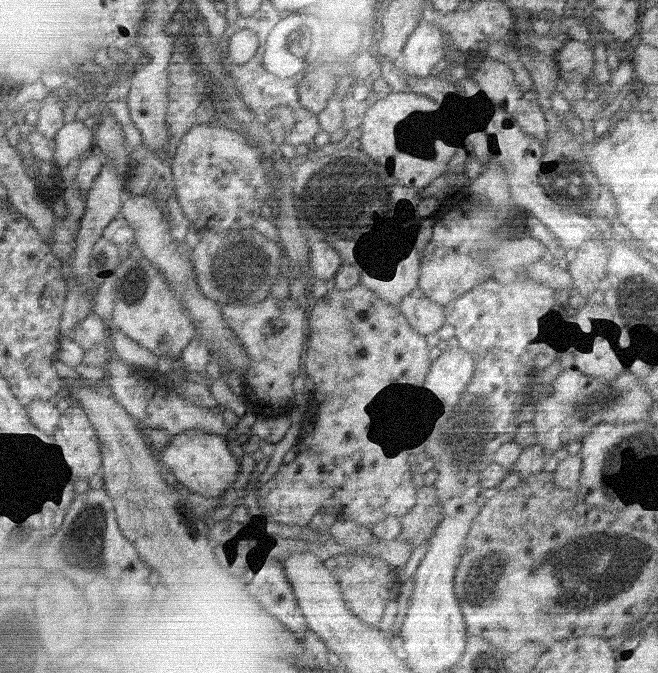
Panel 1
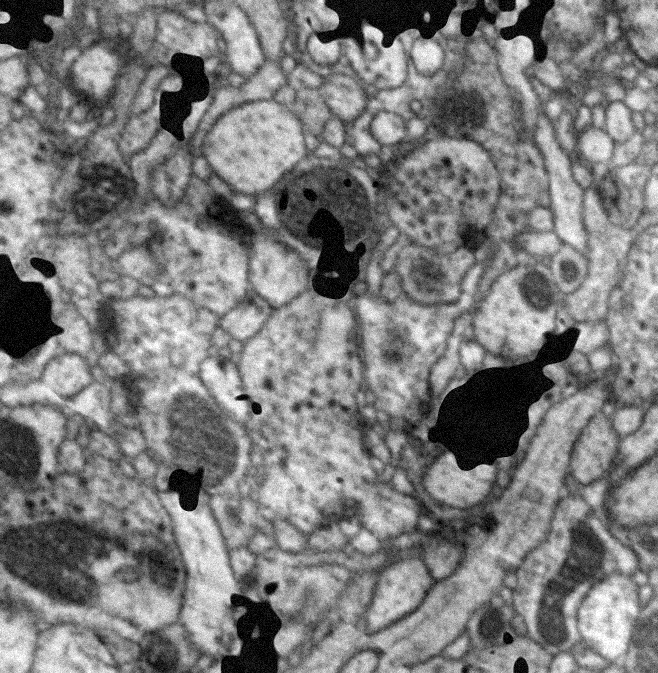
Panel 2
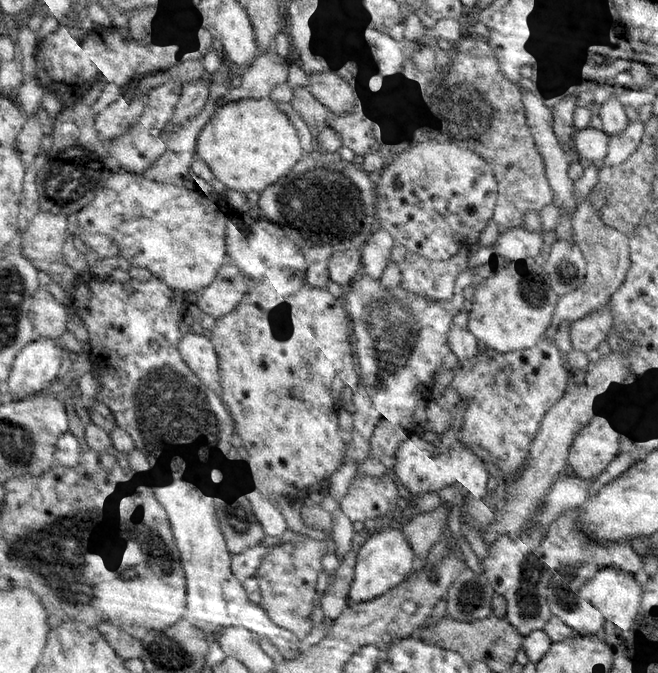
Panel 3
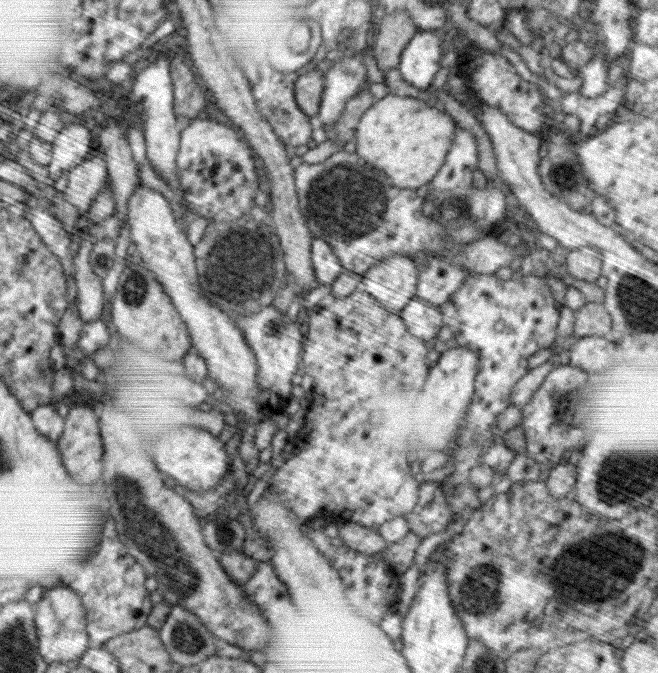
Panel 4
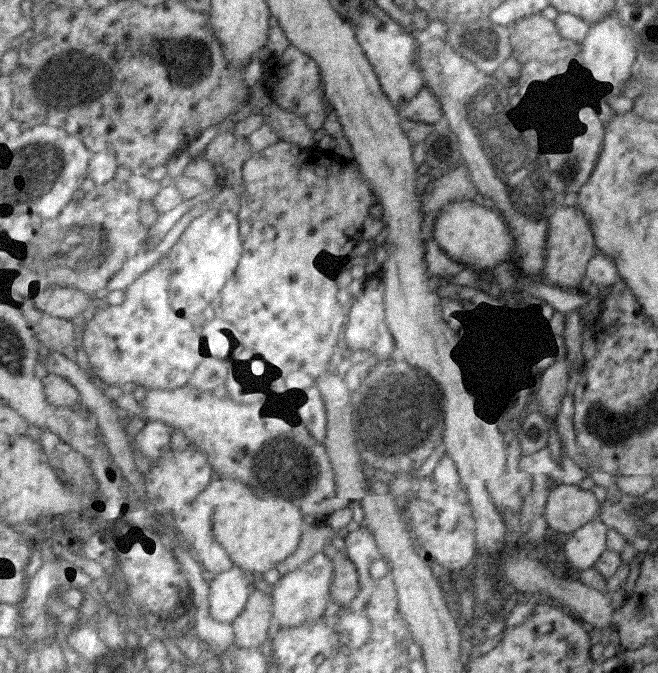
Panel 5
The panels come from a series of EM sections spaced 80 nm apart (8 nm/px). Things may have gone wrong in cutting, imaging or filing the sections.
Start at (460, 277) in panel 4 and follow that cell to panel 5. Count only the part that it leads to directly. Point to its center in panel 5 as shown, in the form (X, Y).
(212, 372)

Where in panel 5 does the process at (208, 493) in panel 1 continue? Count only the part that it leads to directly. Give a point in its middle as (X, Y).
(477, 237)

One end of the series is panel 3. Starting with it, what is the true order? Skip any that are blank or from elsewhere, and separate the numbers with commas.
3, 2, 1, 4, 5

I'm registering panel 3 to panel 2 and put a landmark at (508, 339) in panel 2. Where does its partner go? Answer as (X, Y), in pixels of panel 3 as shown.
(506, 341)

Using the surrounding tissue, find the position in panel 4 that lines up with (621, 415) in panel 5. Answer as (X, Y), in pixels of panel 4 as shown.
(19, 285)

